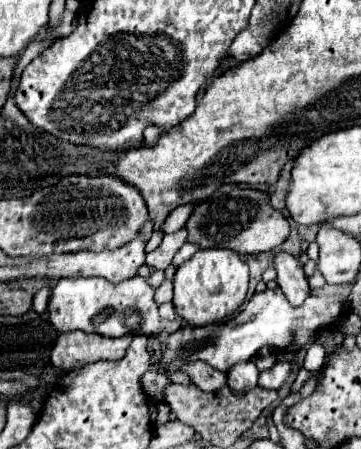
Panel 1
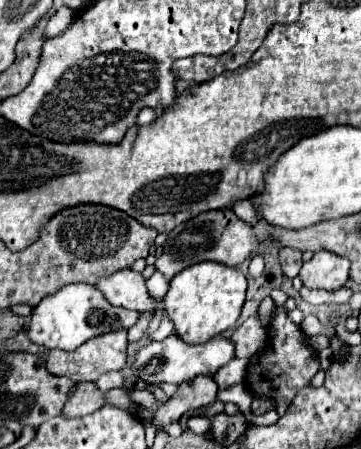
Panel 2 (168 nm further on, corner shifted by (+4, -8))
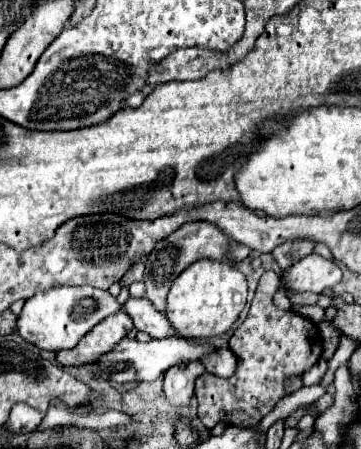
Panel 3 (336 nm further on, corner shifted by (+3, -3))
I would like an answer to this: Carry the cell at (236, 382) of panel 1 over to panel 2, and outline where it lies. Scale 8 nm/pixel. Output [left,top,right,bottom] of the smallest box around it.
[214,358,248,390]

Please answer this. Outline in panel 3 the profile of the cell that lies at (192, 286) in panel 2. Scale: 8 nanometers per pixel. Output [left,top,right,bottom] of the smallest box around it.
[165,259,247,339]

